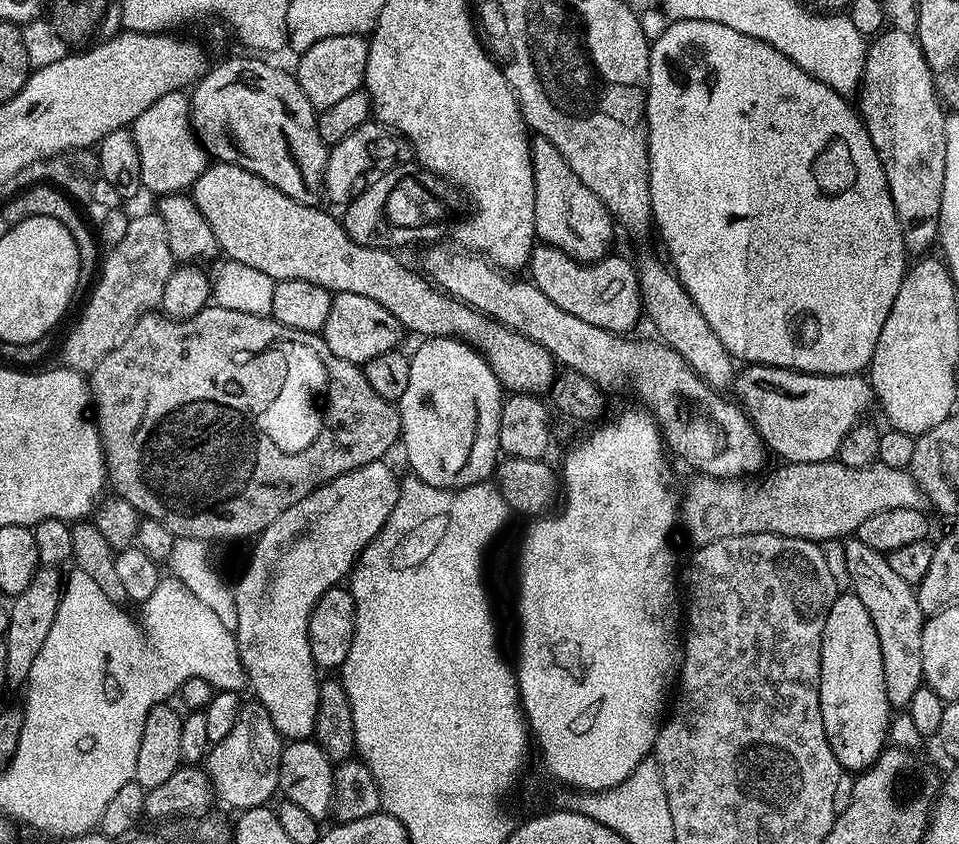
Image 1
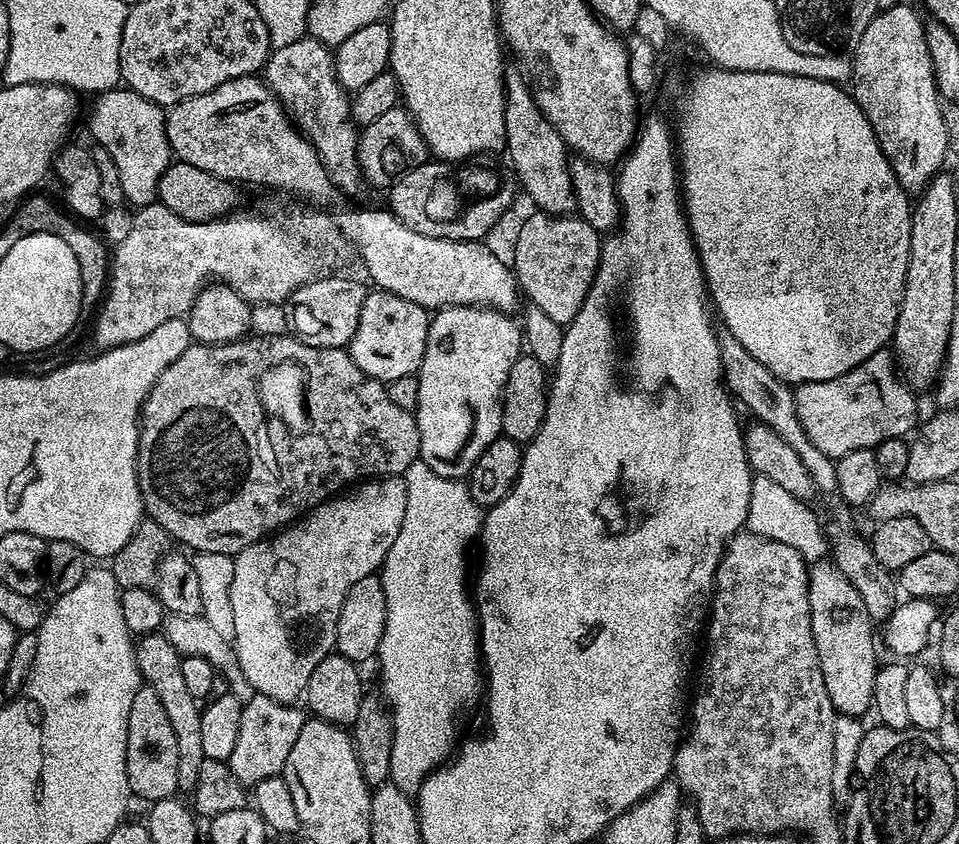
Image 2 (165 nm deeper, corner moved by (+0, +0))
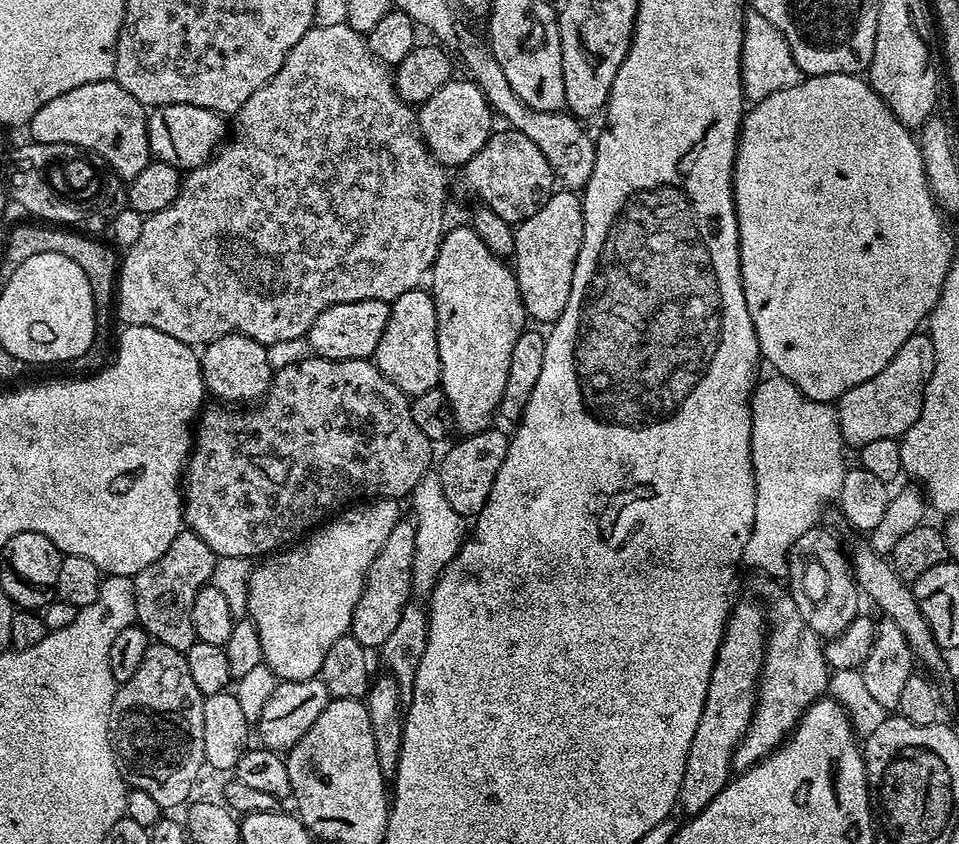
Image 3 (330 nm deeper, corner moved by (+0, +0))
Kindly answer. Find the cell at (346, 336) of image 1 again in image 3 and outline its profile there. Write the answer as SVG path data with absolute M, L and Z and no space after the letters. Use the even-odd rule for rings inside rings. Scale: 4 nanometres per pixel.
M423 287L406 290L406 294L391 301L390 318L382 332L382 342L378 342L374 363L378 371L409 398L426 394L426 390L439 385L438 322L431 291Z

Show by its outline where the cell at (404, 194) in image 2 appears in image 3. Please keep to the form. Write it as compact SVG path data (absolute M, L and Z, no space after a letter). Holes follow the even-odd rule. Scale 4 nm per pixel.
M509 127L503 131L493 131L488 144L482 146L482 150L478 150L470 162L463 164L462 173L465 190L473 192L480 199L477 201L494 210L498 218L506 218L508 224L515 226L538 214L540 207L552 197L558 181L542 150L538 150L538 146L534 146L526 134Z

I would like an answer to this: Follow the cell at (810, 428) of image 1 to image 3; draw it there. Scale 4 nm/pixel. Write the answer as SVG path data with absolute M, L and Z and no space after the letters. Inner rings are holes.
M917 334L902 342L902 350L890 358L886 370L851 388L835 405L840 437L845 445L858 450L866 442L878 442L878 438L895 440L903 436L910 426L914 426L914 422L918 422L924 401L924 387L928 385L928 374L933 370L934 342L931 336Z

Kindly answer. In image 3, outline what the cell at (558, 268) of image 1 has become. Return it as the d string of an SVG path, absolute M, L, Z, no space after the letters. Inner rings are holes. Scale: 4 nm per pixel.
M572 190L553 191L552 197L530 218L515 225L514 271L520 297L529 321L551 326L570 302L570 286L574 282L574 266L584 237L584 206Z

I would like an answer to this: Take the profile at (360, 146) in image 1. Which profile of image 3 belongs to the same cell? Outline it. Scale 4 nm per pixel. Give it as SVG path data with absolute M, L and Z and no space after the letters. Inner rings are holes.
M463 79L448 80L446 86L442 86L438 94L419 105L416 112L416 126L420 129L420 137L424 139L424 144L435 160L448 170L459 169L470 162L470 158L474 158L474 154L478 154L478 150L488 144L494 131L494 113L483 90L476 85L475 80Z

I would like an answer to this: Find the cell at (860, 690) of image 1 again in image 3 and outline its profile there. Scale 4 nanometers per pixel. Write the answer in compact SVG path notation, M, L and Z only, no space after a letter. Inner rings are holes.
M814 526L794 542L788 555L786 587L792 593L798 614L821 638L842 634L846 626L861 611L856 577L852 574L849 557L844 556L840 544L821 526Z

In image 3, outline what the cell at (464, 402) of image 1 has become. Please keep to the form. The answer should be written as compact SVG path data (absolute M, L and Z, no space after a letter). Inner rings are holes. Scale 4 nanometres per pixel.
M449 227L430 273L430 291L438 322L439 387L444 390L455 431L457 428L464 436L473 436L493 423L492 415L497 415L502 389L506 387L506 374L510 374L510 353L514 350L514 342L518 342L526 330L526 313L516 274L509 265L507 268L504 264L507 263L492 253L490 246L478 238L472 227Z

